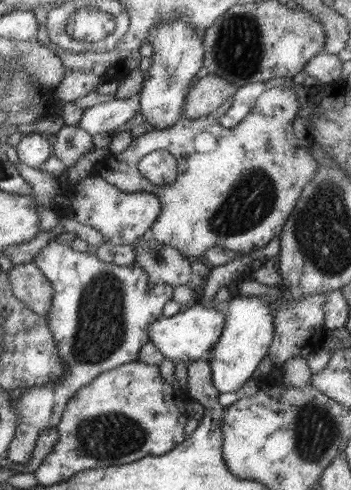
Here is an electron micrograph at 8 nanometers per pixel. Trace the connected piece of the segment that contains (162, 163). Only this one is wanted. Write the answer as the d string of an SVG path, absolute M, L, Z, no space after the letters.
M153 150L143 156L137 169L149 183L159 187L177 181L178 162L168 150Z

